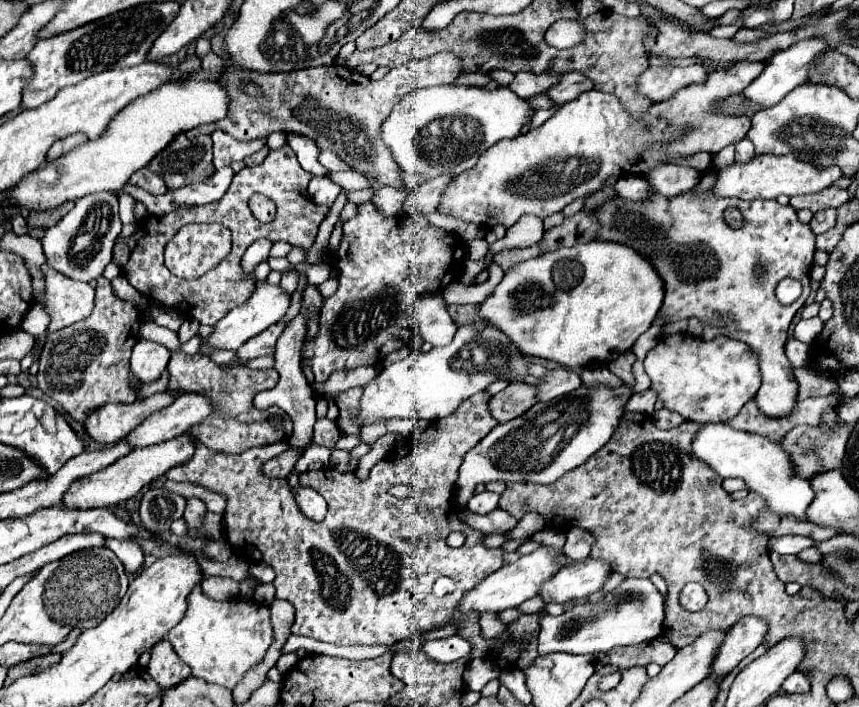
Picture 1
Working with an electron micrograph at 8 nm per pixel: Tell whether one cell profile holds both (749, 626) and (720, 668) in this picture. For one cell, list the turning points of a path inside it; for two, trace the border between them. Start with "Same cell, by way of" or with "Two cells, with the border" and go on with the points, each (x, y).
Same cell, by way of (745, 642)

